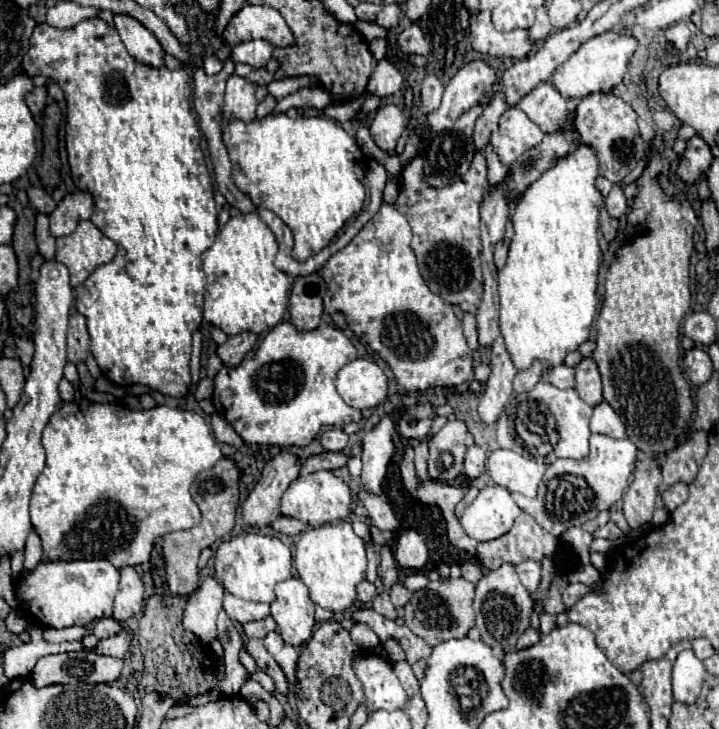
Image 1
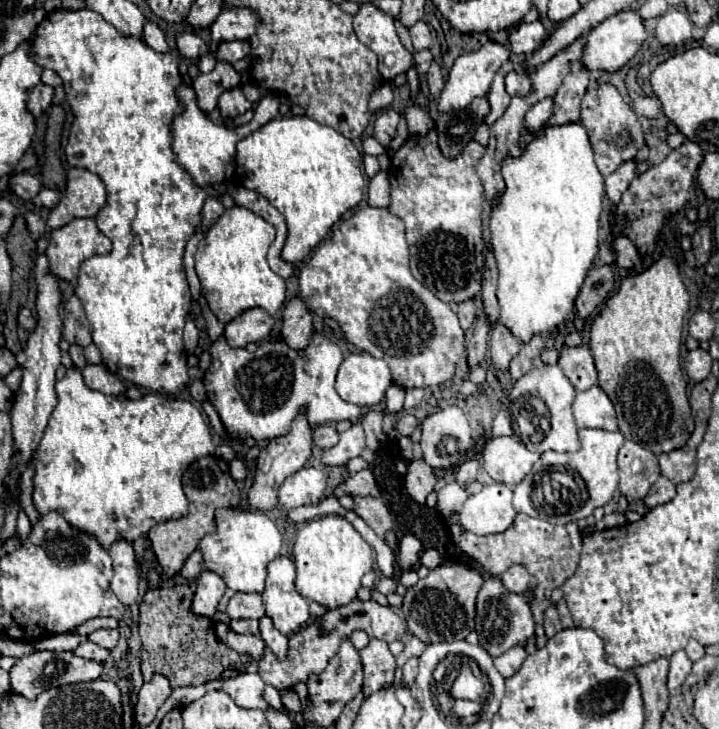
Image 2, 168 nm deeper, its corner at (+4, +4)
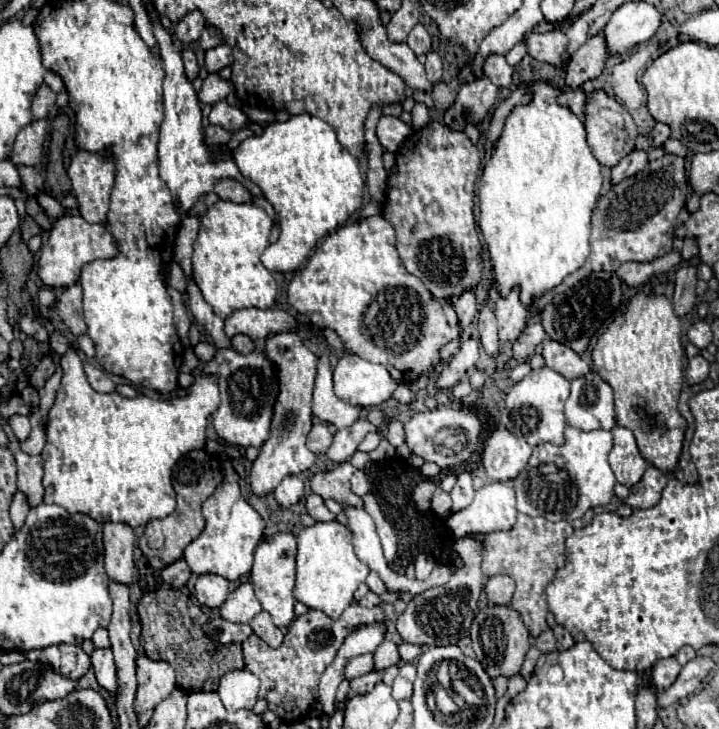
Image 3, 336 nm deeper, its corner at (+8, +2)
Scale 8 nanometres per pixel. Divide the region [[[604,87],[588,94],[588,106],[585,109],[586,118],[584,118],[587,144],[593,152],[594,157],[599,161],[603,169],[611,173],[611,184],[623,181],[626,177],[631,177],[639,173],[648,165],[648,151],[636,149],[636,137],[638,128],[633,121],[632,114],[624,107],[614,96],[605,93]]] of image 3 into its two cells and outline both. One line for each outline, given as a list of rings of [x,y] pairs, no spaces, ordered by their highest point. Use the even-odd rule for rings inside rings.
[[[601,86],[598,90],[588,94],[588,106],[585,109],[586,118],[584,118],[584,124],[589,148],[603,169],[608,170],[618,165],[623,157],[626,157],[633,149],[636,149],[635,138],[638,135],[638,128],[628,109],[617,101],[609,91],[609,95],[607,95],[603,90],[604,87]]]
[[[633,149],[629,155],[623,157],[619,161],[618,165],[608,169],[608,173],[611,173],[611,184],[617,184],[617,182],[623,181],[626,177],[631,177],[636,173],[639,173],[645,166],[648,165],[648,151],[641,149]]]

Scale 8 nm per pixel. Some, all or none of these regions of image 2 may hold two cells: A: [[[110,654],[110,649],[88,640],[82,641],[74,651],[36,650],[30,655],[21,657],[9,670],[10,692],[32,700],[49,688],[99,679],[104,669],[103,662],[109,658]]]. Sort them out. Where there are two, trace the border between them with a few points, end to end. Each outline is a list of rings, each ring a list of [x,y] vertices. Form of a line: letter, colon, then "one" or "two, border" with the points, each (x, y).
A: two, border (74, 651), (84, 658), (93, 658), (102, 662)

